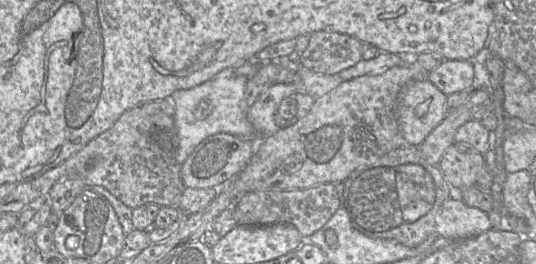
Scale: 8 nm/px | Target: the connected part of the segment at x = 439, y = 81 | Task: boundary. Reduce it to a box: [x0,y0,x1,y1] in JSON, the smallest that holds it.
[426,60,474,96]

